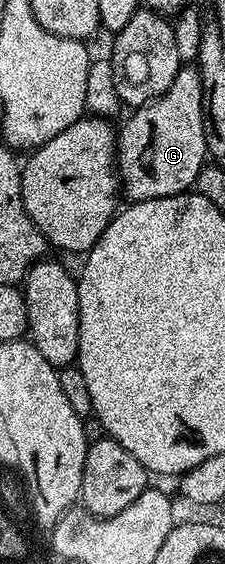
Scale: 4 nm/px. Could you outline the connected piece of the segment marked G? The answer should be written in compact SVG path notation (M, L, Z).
M183 64L176 79L172 79L172 87L168 87L164 95L152 99L146 105L137 106L131 113L134 114L123 123L122 129L120 125L116 133L116 164L121 192L125 196L127 193L131 202L164 199L187 192L200 175L202 166L208 161L202 110L202 84L197 64Z

